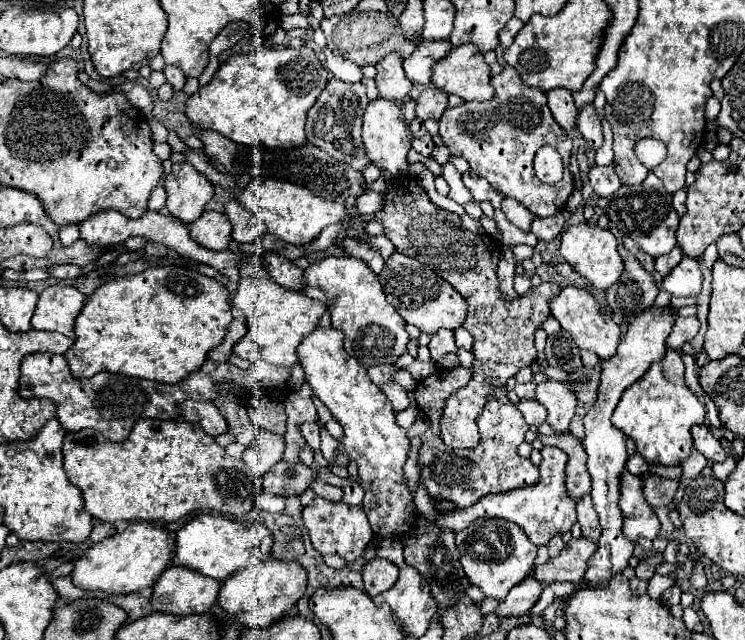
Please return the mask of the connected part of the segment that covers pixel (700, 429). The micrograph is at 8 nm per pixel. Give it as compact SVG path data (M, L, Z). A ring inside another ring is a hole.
M707 423L691 427L691 433L693 433L693 445L695 445L695 449L701 451L711 463L725 461L727 453L725 453L725 449L721 447L719 439L713 437L713 433L711 433L711 429L709 429Z

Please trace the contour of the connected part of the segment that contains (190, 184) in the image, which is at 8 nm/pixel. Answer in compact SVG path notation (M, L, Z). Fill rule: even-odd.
M173 163L173 171L165 179L165 191L169 213L187 225L201 217L207 201L213 197L213 185L189 163Z

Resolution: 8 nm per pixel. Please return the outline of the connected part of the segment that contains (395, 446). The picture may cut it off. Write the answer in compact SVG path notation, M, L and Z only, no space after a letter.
M317 327L301 345L299 361L305 379L313 393L327 405L331 415L343 427L343 439L335 451L335 465L347 467L349 461L357 463L359 485L365 491L363 509L367 513L373 533L381 539L401 539L417 523L419 511L415 509L409 485L405 483L403 465L409 455L409 437L397 425L391 403L383 391L371 383L367 369L343 349L343 333L337 329Z

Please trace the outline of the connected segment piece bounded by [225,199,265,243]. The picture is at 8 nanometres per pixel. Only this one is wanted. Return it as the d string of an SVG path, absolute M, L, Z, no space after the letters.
M233 199L227 201L225 215L229 217L229 221L233 225L231 237L237 243L251 243L265 231L263 223L255 221L255 217L251 217L251 213L247 213L247 209L243 209L243 205L239 201L233 201Z

